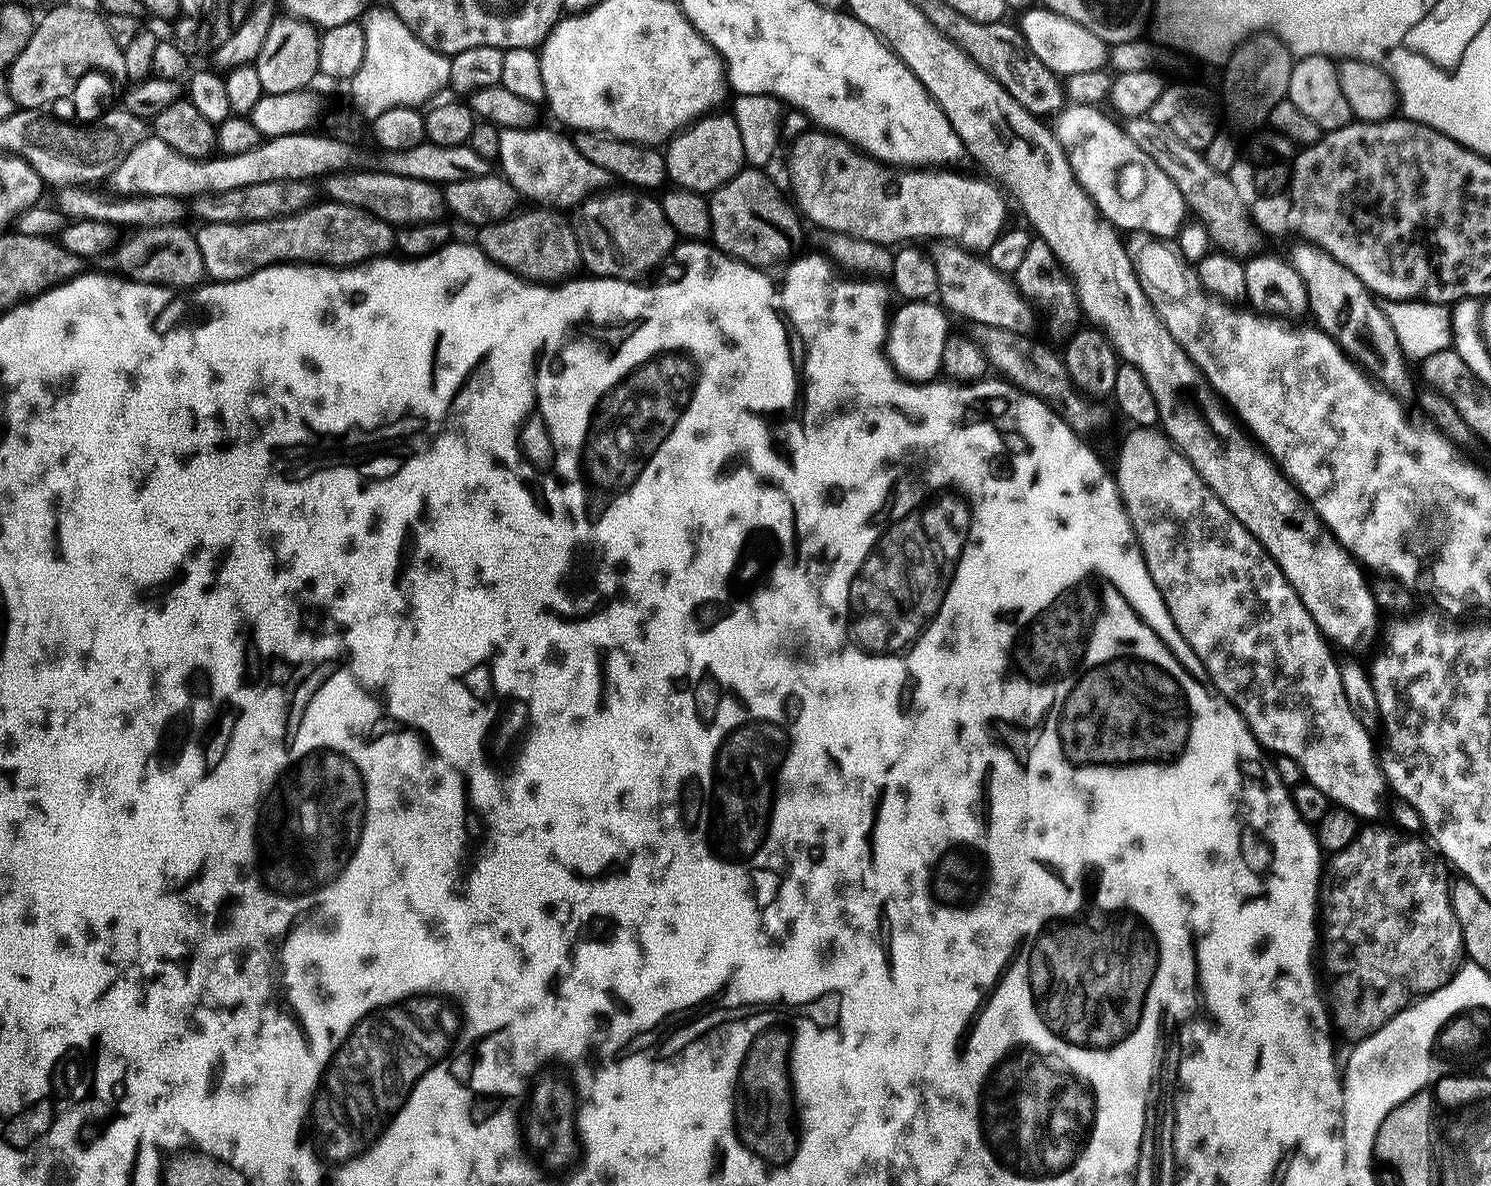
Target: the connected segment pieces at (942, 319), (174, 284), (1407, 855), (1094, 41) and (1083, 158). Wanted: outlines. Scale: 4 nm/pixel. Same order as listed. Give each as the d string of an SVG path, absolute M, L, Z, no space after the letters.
M907 301L900 307L902 308L897 313L895 311L890 320L886 341L888 359L891 360L892 367L909 382L935 381L942 372L942 350L950 335L950 329L948 329L949 315L939 303L933 301Z
M183 223L155 224L149 228L137 227L128 237L115 245L116 268L121 277L142 284L159 284L161 288L191 290L205 279L202 250L198 250L195 231Z
M1376 826L1361 827L1360 833L1354 838L1354 842L1350 842L1350 846L1346 846L1346 850L1335 853L1331 857L1332 860L1327 861L1326 871L1323 873L1322 880L1327 887L1323 889L1322 896L1332 908L1336 908L1340 904L1340 909L1336 912L1336 920L1340 924L1344 924L1344 932L1328 932L1322 936L1322 968L1328 971L1328 976L1332 979L1332 996L1330 992L1330 1015L1334 1021L1335 1029L1345 1036L1351 1042L1359 1042L1365 1040L1370 1034L1374 1034L1378 1030L1382 1030L1382 1026L1386 1026L1386 1022L1390 1022L1409 1004L1413 1003L1421 996L1427 996L1429 992L1438 990L1452 979L1453 972L1456 971L1461 963L1462 957L1465 955L1464 939L1462 938L1462 930L1458 918L1452 909L1452 897L1450 895L1450 884L1446 879L1436 873L1434 865L1428 861L1428 856L1424 853L1424 844L1420 838L1409 838L1407 835L1401 834L1399 831L1387 832L1384 828L1372 828Z
M1043 6L1029 7L1021 16L1024 17L1018 21L1018 29L1029 50L1058 77L1067 78L1070 74L1082 74L1086 70L1105 67L1109 45L1098 38L1098 34L1090 34L1086 26L1078 26L1078 22L1059 16Z
M1071 103L1067 110L1055 119L1054 131L1056 140L1060 143L1065 154L1068 155L1070 166L1076 175L1076 181L1086 190L1086 194L1096 203L1097 210L1105 220L1117 228L1125 230L1129 228L1132 232L1148 232L1152 238L1172 238L1177 235L1182 225L1185 223L1186 205L1178 186L1166 178L1166 174L1127 135L1123 127L1114 124L1099 107L1090 104Z

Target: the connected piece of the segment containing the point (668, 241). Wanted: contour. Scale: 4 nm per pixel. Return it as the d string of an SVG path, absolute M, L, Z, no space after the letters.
M644 190L610 191L587 196L574 208L576 220L574 216L571 226L578 238L580 258L593 277L636 282L673 255L678 237L655 195Z

